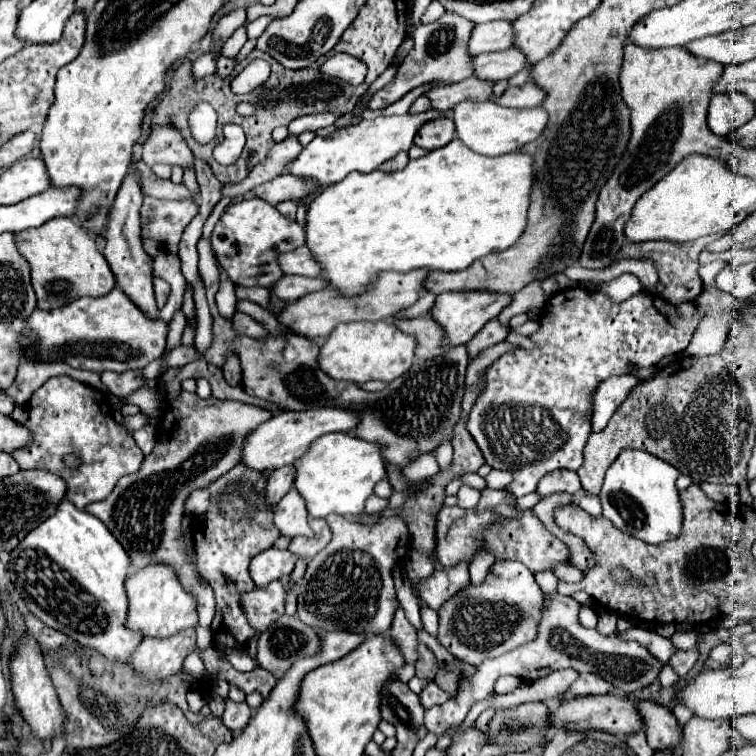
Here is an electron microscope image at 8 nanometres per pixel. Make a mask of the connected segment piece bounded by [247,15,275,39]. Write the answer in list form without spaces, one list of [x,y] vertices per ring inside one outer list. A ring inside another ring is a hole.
[[[261,15],[259,19],[255,19],[255,21],[251,21],[251,23],[247,23],[247,33],[249,33],[249,39],[257,39],[265,29],[267,29],[267,25],[273,21],[275,17],[273,15]]]

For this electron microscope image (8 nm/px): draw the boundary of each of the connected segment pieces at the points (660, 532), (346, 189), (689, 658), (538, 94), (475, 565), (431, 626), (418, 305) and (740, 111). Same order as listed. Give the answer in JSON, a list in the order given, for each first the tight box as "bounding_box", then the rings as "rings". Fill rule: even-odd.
[{"bounding_box":[599,451,681,543],"rings":[[[621,451],[605,473],[605,481],[599,493],[603,515],[615,523],[623,533],[629,533],[645,543],[663,543],[675,539],[681,533],[681,503],[675,481],[679,471],[655,455],[645,451]]]},{"bounding_box":[305,139,533,297],"rings":[[[453,139],[449,145],[427,153],[425,157],[411,159],[407,163],[407,167],[401,171],[395,171],[395,173],[371,171],[367,175],[361,175],[355,171],[355,173],[347,175],[343,181],[325,187],[319,195],[315,195],[315,199],[309,205],[307,225],[305,225],[305,245],[309,247],[313,259],[319,261],[323,277],[327,279],[329,287],[339,291],[343,297],[355,297],[355,295],[361,295],[367,289],[371,289],[381,271],[401,271],[401,273],[413,271],[413,269],[461,271],[461,269],[467,269],[475,259],[481,259],[493,251],[505,251],[519,239],[519,235],[523,233],[523,229],[527,225],[527,205],[529,205],[531,183],[533,183],[533,157],[531,155],[523,155],[523,153],[515,151],[515,153],[507,153],[501,157],[483,157],[483,155],[477,155],[471,149],[467,149],[459,139]]]},{"bounding_box":[669,647,699,677],"rings":[[[697,647],[687,649],[687,651],[677,651],[677,653],[669,659],[669,665],[677,671],[677,675],[679,675],[679,677],[685,677],[685,675],[689,673],[689,669],[695,665],[697,657],[699,657]]]},{"bounding_box":[491,83,545,109],"rings":[[[525,83],[521,87],[507,87],[503,95],[491,95],[491,101],[503,105],[503,107],[515,107],[515,109],[523,109],[523,107],[535,107],[543,101],[545,93],[533,83]]]},{"bounding_box":[469,549,495,585],"rings":[[[483,549],[481,553],[477,553],[475,559],[471,561],[471,567],[469,567],[469,571],[471,571],[471,583],[475,583],[475,585],[481,583],[493,563],[495,563],[495,555],[491,555],[491,551]]]},{"bounding_box":[419,603,437,635],"rings":[[[427,603],[425,605],[419,605],[419,613],[421,613],[421,621],[423,621],[423,629],[429,633],[429,635],[437,635],[437,611],[435,609],[429,609]]]},{"bounding_box":[394,293,436,319],"rings":[[[423,293],[419,300],[413,306],[401,311],[399,315],[394,316],[394,319],[415,318],[426,314],[428,310],[433,306],[435,298],[436,295],[434,293]]]},{"bounding_box":[707,95,755,137],"rings":[[[713,95],[707,111],[707,127],[719,135],[727,137],[737,127],[745,125],[755,115],[755,105],[743,95]]]}]

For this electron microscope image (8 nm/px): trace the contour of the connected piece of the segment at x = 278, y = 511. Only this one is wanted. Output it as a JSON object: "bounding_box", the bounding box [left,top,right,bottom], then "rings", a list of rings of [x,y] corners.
{"bounding_box":[273,489,313,537],"rings":[[[291,489],[281,503],[273,509],[273,525],[279,529],[279,535],[283,537],[311,537],[313,531],[307,523],[307,509],[303,503],[303,497],[295,489]]]}

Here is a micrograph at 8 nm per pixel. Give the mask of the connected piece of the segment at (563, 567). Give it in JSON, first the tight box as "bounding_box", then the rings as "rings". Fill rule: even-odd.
{"bounding_box":[553,563,581,583],"rings":[[[559,563],[559,567],[555,567],[553,573],[557,575],[557,579],[563,579],[567,583],[579,583],[581,579],[581,571],[571,563]]]}

